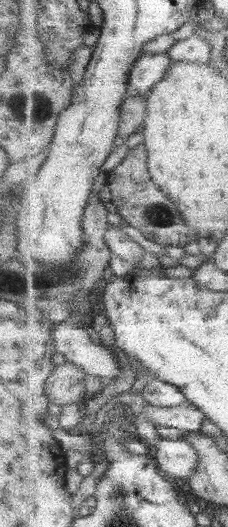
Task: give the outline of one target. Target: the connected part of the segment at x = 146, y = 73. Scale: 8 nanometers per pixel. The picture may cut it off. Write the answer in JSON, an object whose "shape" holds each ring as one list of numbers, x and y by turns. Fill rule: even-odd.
{"shape":[[144,53,130,72,130,93,149,95,153,87,166,78,168,68,172,68,172,64,174,59,168,53]]}

